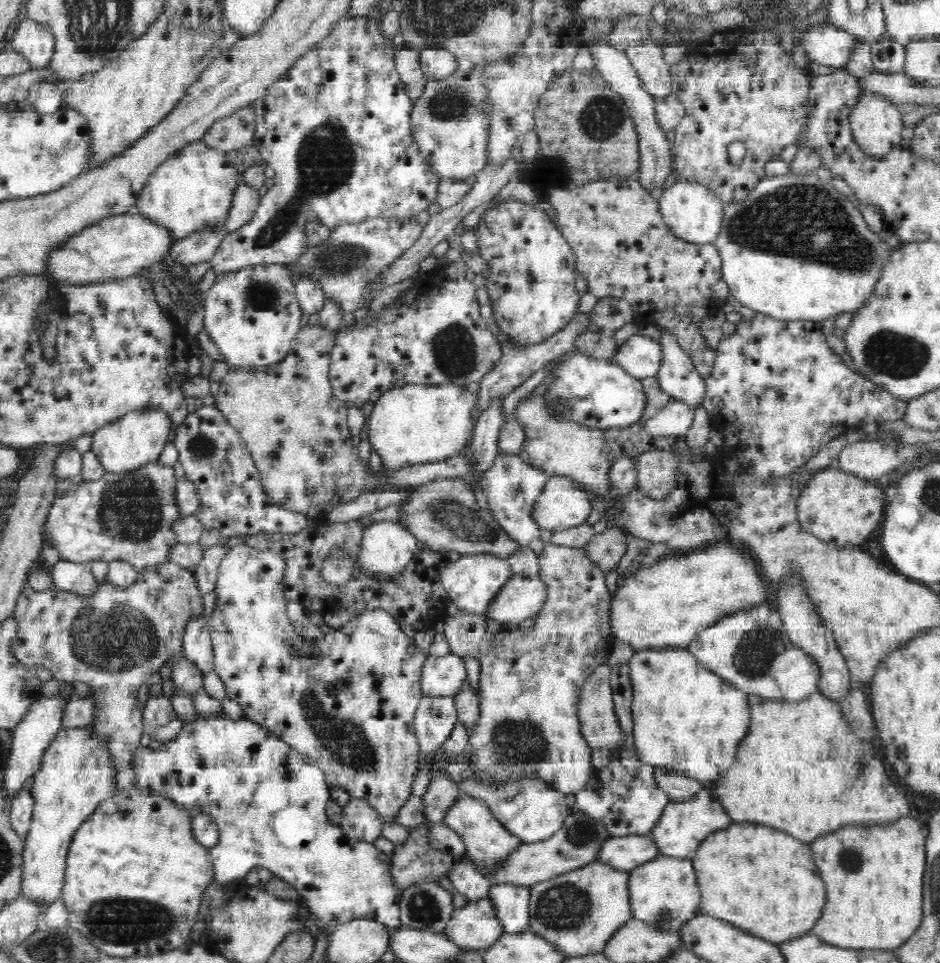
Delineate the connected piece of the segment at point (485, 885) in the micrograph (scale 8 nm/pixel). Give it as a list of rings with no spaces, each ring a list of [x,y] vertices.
[[[463,855],[454,856],[446,884],[451,886],[455,893],[464,895],[470,904],[489,896],[491,887],[484,874],[478,872],[473,862],[469,862]]]

